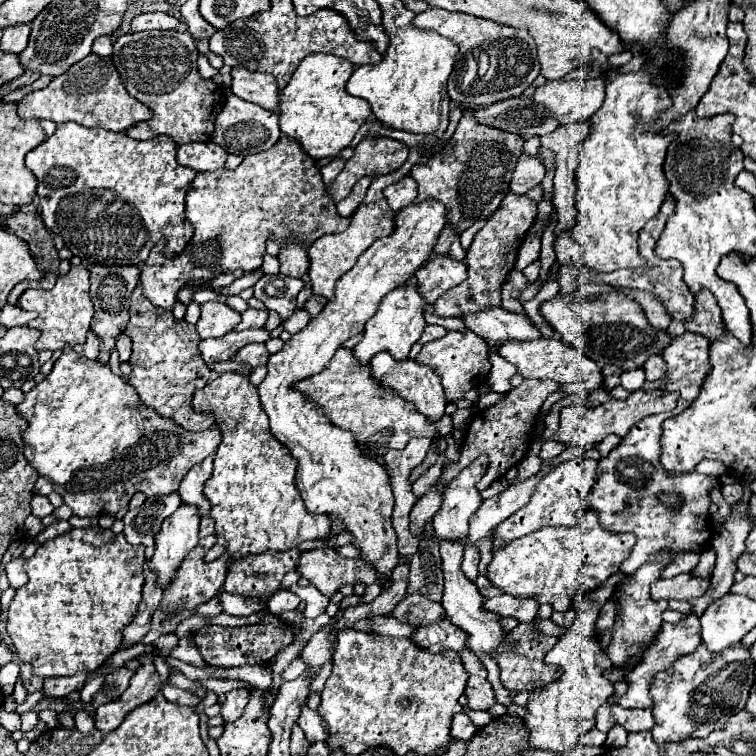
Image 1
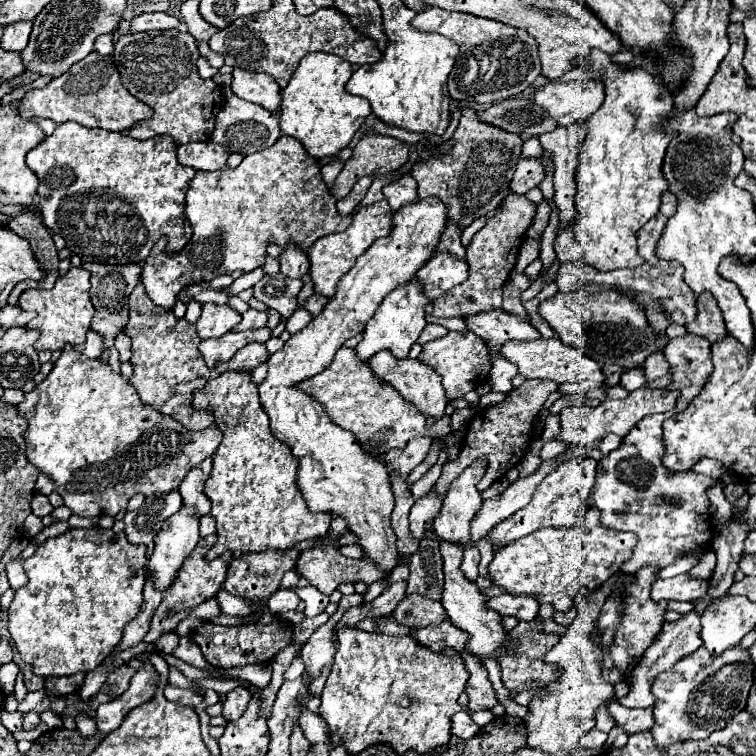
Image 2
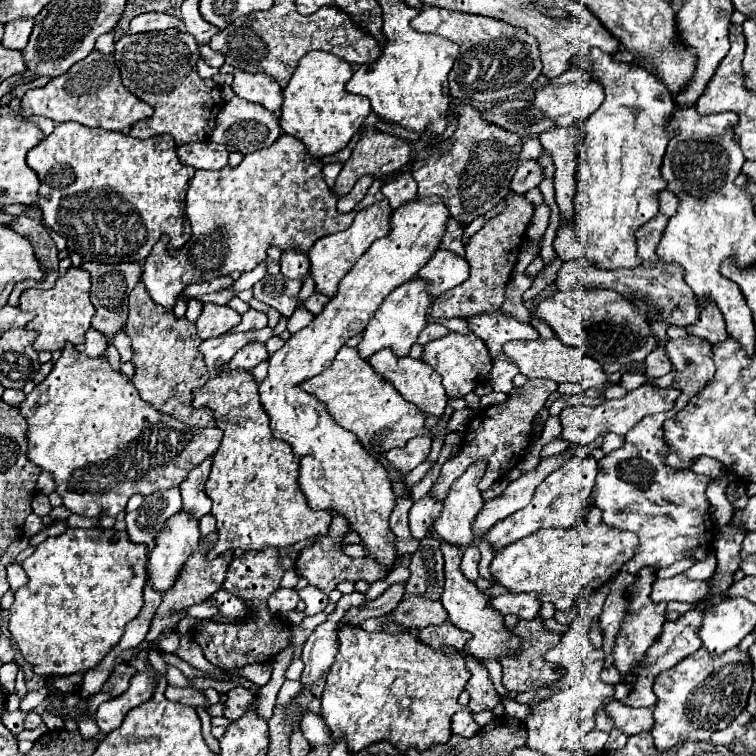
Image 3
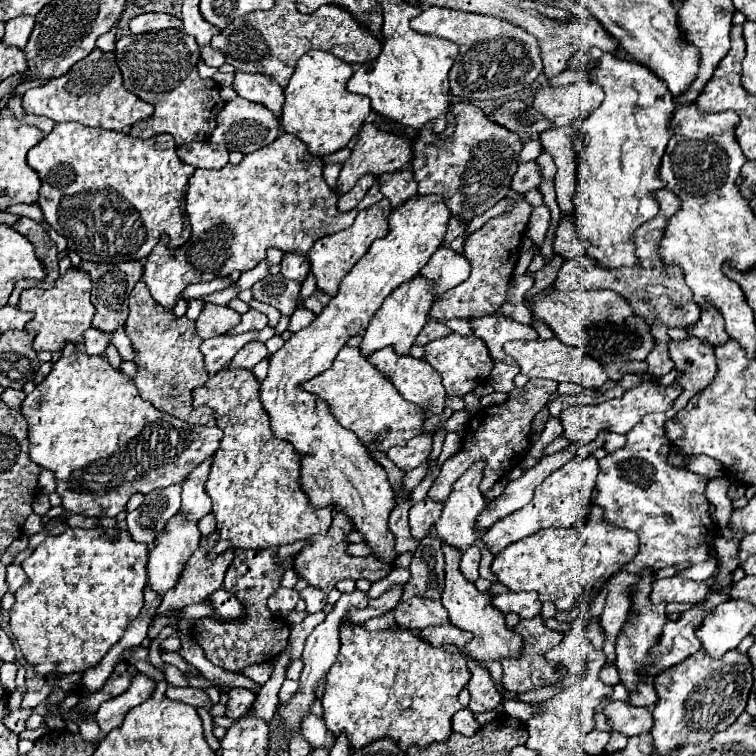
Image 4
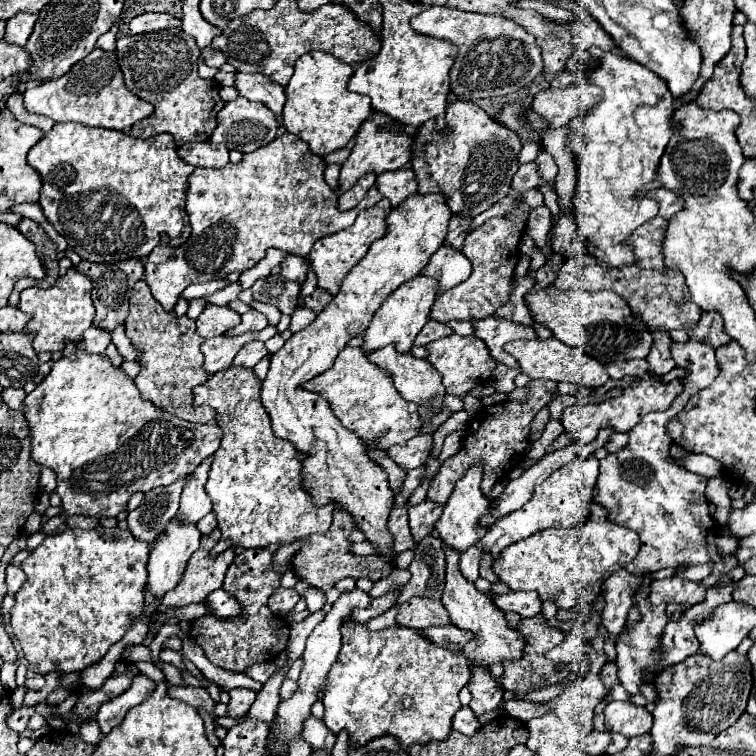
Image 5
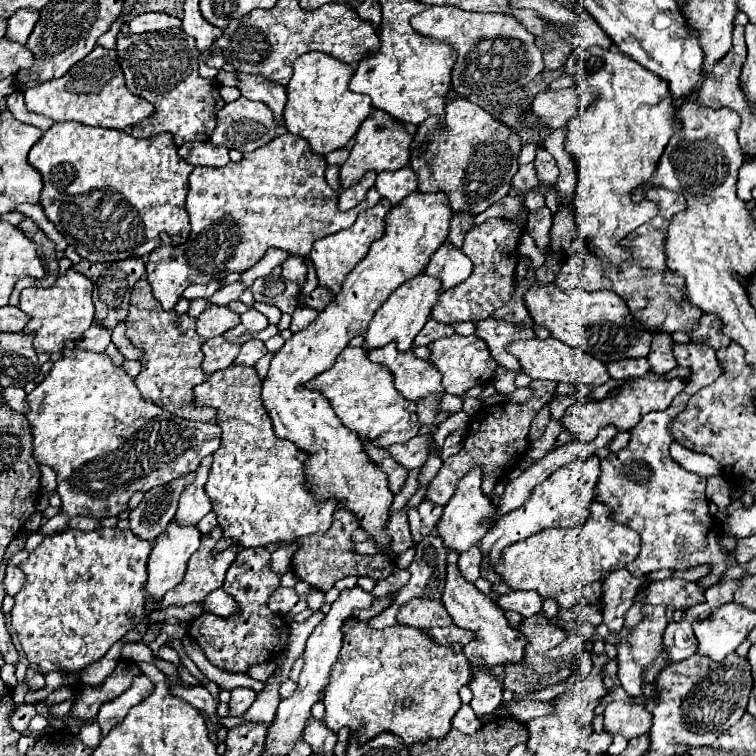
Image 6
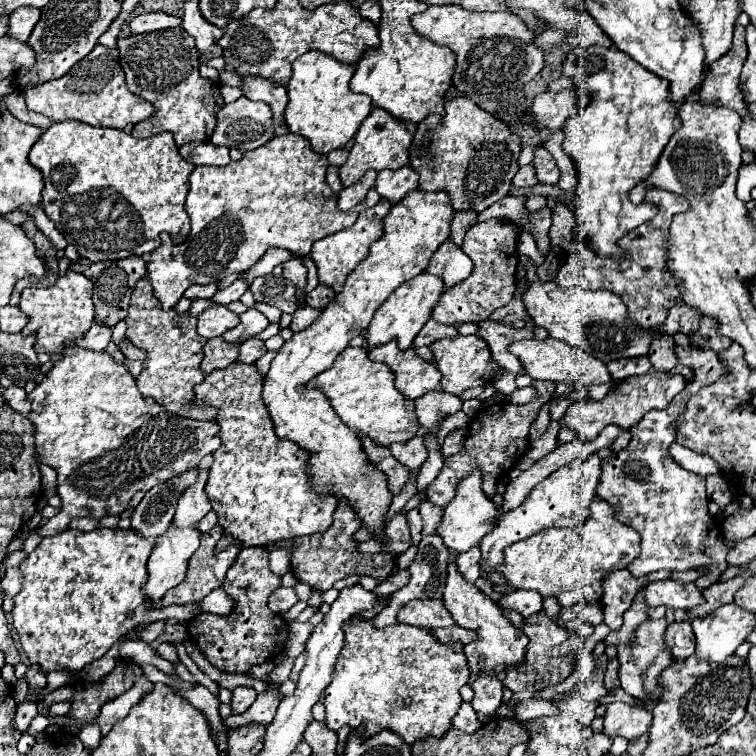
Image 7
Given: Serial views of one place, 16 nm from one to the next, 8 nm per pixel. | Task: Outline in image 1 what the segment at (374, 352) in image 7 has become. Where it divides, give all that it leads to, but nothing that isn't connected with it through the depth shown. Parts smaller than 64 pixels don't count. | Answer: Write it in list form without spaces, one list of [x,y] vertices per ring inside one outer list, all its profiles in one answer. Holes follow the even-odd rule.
[[[378,352],[372,360],[370,360],[370,370],[374,372],[374,378],[380,380],[380,384],[384,386],[392,386],[392,390],[396,390],[404,400],[412,402],[418,412],[422,412],[424,416],[432,418],[432,420],[440,420],[444,416],[444,408],[446,408],[446,396],[444,396],[444,388],[440,384],[440,376],[428,368],[418,364],[416,360],[394,360],[390,356],[390,352]]]

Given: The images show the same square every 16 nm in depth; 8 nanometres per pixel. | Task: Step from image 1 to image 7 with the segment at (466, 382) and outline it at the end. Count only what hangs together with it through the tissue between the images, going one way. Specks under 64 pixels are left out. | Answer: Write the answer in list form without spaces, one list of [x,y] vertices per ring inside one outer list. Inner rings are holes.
[[[454,336],[454,338],[444,338],[444,340],[434,342],[430,348],[434,352],[438,370],[442,372],[440,386],[446,392],[452,392],[456,396],[460,396],[466,388],[490,384],[496,378],[498,370],[500,370],[500,366],[492,360],[492,354],[490,354],[488,344],[480,336]]]

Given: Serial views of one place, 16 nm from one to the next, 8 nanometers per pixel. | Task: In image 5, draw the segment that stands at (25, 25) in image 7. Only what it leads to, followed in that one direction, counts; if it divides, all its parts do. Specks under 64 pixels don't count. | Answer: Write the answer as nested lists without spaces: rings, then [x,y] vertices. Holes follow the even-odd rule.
[[[22,10],[22,14],[18,12],[16,16],[12,16],[12,20],[8,20],[4,38],[8,42],[24,46],[32,28],[34,28],[34,24],[36,24],[36,18],[38,18],[38,14],[32,14],[32,12],[26,12],[26,10]]]

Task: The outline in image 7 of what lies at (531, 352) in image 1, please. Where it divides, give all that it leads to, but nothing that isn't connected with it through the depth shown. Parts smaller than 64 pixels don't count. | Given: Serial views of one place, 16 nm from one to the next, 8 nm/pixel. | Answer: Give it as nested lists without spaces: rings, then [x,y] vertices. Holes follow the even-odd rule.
[[[544,338],[544,340],[518,340],[510,346],[510,352],[520,358],[524,370],[528,376],[536,380],[552,380],[552,382],[580,382],[580,384],[608,384],[612,380],[608,368],[604,362],[594,358],[592,354],[568,346],[566,342],[554,340],[554,338]]]

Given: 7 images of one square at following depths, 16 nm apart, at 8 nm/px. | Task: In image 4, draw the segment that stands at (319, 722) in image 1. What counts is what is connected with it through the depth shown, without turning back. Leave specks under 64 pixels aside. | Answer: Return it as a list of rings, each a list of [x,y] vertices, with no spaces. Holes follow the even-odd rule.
[[[306,716],[304,722],[302,722],[302,736],[304,740],[312,746],[312,748],[332,748],[336,738],[332,732],[328,732],[326,724],[322,718],[316,718],[316,716]]]

